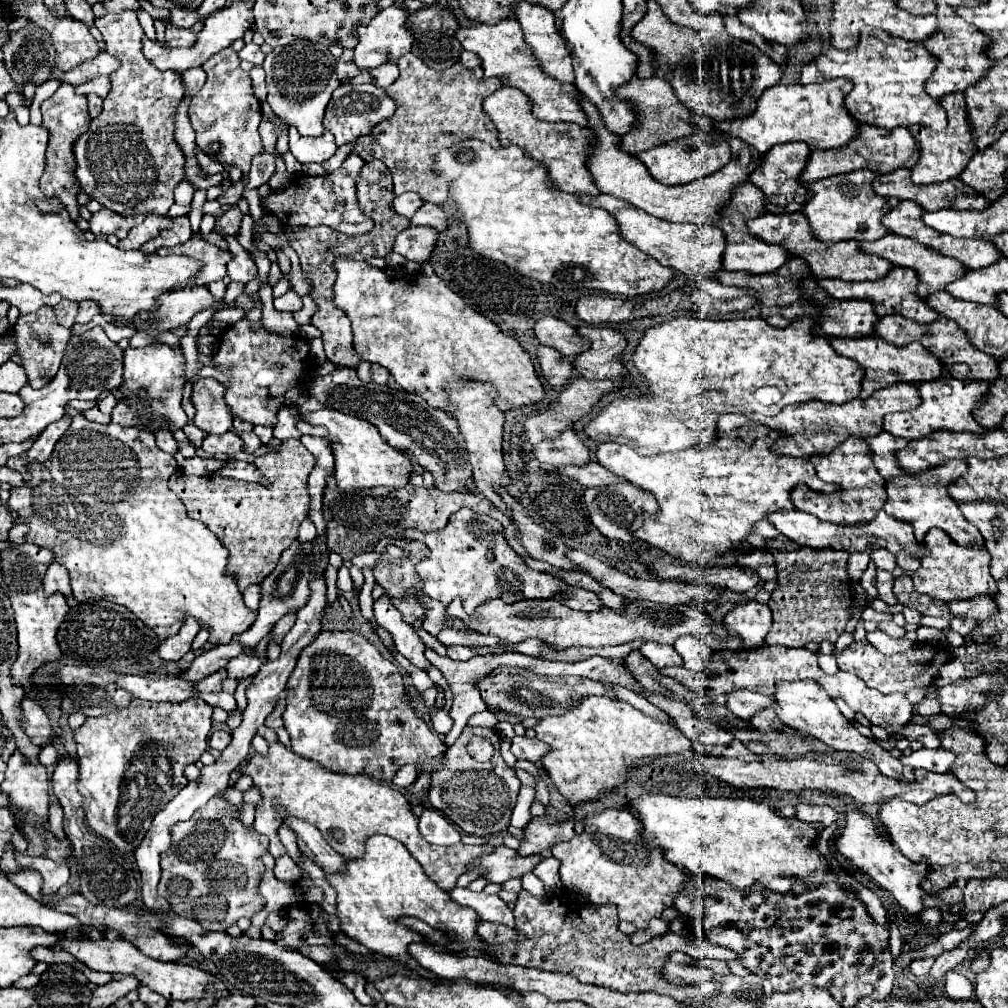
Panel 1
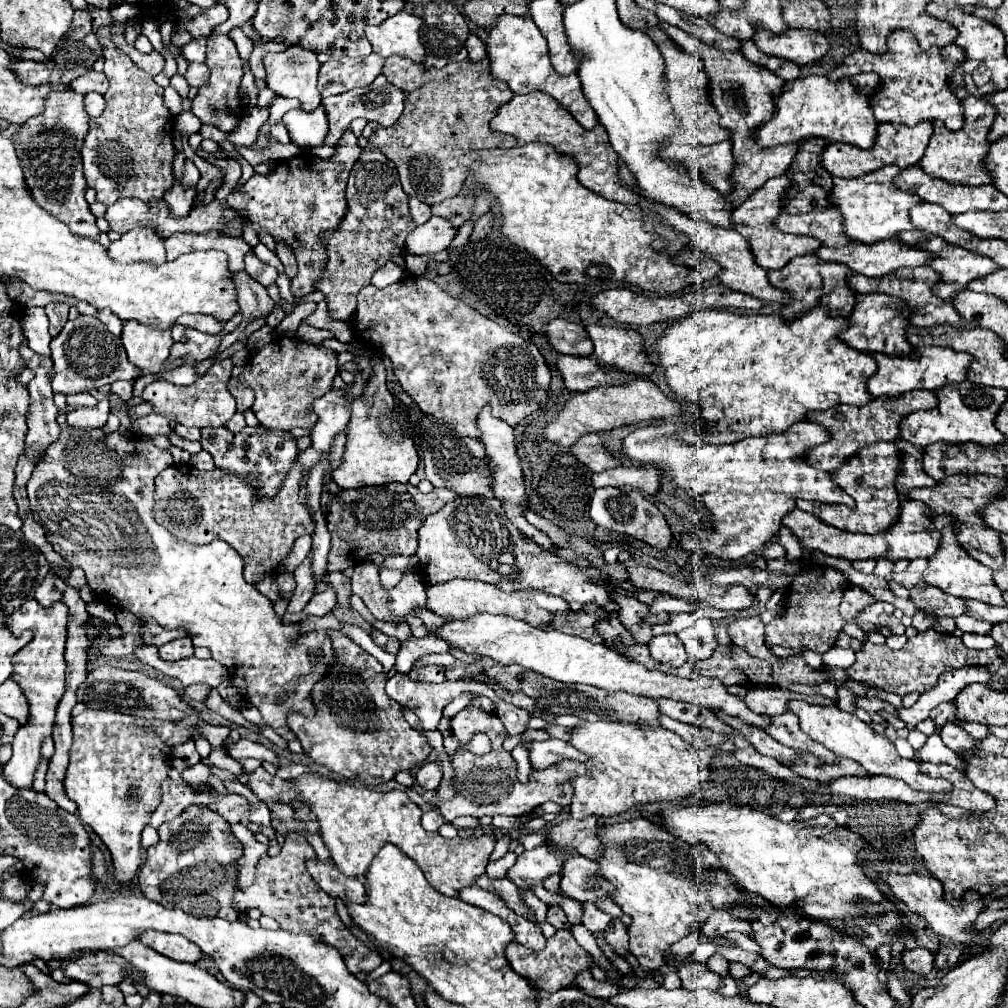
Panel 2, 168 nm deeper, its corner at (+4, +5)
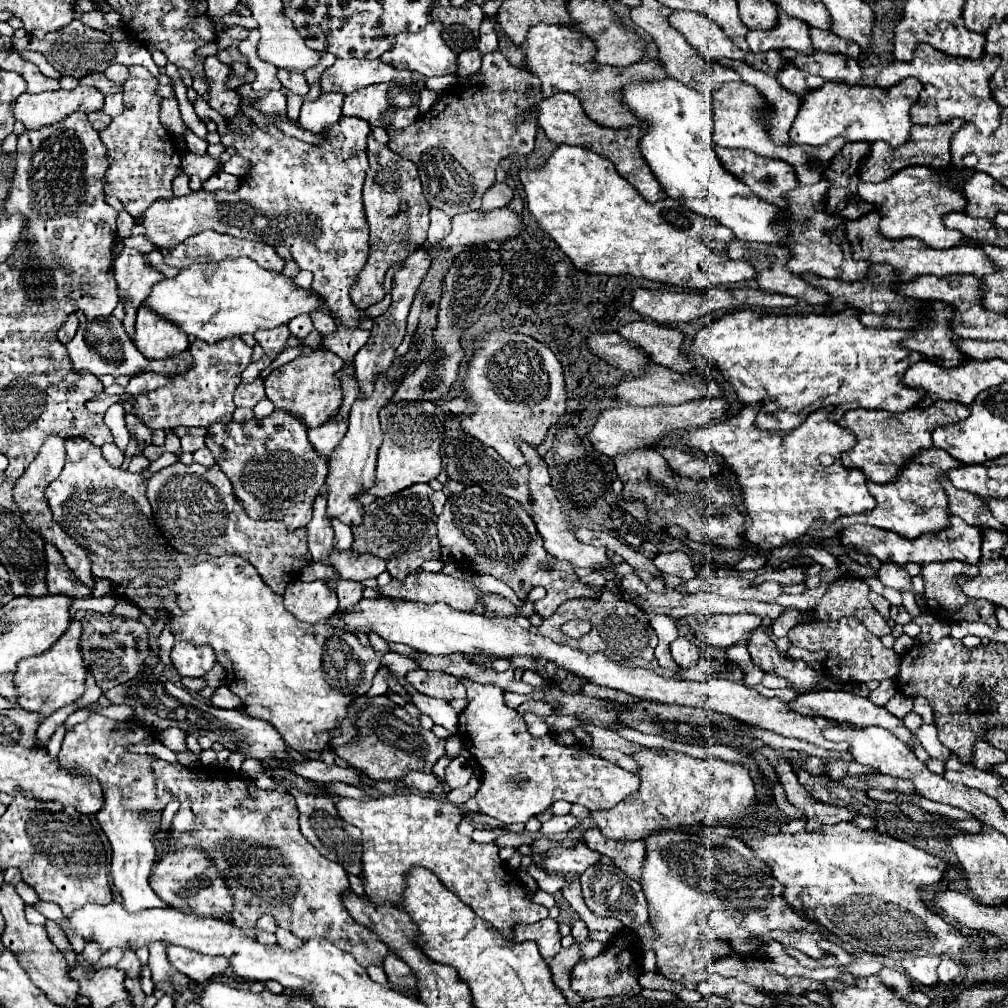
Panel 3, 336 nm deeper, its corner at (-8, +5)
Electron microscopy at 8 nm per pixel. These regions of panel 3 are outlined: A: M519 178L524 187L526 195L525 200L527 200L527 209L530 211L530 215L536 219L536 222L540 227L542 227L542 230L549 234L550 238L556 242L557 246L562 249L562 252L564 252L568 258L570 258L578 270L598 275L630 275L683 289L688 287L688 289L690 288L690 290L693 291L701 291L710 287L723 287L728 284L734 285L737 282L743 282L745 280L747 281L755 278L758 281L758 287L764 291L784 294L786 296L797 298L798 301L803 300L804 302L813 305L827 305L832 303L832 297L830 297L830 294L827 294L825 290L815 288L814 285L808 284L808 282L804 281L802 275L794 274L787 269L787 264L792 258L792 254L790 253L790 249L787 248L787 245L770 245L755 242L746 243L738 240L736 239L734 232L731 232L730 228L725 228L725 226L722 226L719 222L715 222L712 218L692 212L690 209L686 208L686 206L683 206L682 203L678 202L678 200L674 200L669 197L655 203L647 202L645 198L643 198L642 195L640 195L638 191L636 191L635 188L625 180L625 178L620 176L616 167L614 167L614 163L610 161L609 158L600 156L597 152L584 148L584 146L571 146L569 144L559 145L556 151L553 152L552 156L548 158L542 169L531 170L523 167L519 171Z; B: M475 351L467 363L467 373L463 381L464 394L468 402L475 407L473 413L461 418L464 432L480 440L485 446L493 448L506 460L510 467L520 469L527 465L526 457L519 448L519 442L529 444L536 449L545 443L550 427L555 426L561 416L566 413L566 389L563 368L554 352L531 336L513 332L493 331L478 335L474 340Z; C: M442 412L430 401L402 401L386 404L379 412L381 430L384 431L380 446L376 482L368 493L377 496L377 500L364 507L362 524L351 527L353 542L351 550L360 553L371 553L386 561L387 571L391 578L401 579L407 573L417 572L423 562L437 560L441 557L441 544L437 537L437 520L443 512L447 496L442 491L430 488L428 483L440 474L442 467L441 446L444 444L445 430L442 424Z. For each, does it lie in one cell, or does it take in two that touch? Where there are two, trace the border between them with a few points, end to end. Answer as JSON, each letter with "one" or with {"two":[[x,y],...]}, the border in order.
{"A":{"two":[[735,239],[726,248],[726,254],[732,259],[745,257],[755,270],[755,278]]},"B":"one","C":{"two":[[427,483],[413,483],[393,494],[378,497]]}}

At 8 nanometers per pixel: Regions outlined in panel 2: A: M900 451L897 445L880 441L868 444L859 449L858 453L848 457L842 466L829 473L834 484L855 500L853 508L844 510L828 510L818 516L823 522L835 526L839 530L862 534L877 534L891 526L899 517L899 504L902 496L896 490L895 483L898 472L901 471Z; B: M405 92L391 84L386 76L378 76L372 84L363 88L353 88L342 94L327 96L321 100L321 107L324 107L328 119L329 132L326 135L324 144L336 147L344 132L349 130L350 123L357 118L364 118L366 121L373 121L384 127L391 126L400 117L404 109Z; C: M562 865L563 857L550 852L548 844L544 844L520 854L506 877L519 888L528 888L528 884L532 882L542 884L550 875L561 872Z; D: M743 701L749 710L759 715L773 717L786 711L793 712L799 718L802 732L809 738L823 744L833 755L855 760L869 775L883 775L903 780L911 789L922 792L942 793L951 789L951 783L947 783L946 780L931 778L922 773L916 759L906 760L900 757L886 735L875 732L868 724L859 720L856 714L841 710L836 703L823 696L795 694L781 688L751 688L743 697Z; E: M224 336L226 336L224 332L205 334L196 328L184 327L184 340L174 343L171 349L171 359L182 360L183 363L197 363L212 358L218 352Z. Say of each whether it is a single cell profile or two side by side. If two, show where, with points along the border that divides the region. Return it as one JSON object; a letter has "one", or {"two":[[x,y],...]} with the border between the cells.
{"A":"one","B":"one","C":"one","D":{"two":[[833,703],[822,704],[803,698],[792,698],[786,704],[788,710]]},"E":"one"}

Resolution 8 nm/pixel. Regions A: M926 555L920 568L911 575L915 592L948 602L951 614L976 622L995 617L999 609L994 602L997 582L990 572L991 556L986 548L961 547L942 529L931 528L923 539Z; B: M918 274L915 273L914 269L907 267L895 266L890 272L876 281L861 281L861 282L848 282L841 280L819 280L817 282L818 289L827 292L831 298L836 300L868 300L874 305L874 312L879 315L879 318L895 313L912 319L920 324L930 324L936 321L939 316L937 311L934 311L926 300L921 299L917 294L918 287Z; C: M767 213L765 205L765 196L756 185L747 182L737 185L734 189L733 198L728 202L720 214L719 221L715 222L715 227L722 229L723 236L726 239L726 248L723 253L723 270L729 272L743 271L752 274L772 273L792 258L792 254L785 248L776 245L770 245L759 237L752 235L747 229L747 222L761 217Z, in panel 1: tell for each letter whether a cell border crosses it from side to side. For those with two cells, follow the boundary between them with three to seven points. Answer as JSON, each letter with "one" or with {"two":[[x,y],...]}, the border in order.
{"A":{"two":[[993,598],[991,596],[978,595],[948,602]]},"B":"one","C":"one"}

